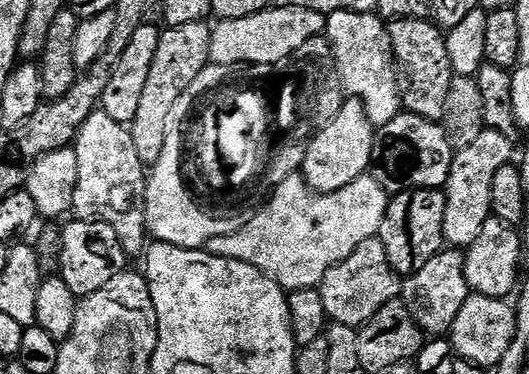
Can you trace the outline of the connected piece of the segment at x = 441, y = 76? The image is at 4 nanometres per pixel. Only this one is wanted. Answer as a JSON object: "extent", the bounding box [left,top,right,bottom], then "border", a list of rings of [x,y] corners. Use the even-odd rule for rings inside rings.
{"extent":[387,20,455,121],"border":[[[394,20],[387,31],[389,48],[403,81],[399,95],[404,111],[414,112],[414,117],[422,120],[440,121],[445,115],[447,94],[455,79],[442,29],[429,20]]]}

